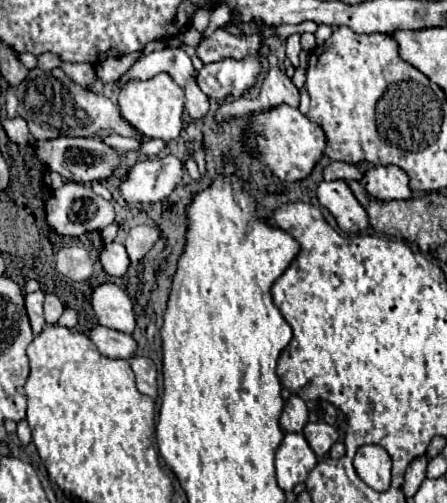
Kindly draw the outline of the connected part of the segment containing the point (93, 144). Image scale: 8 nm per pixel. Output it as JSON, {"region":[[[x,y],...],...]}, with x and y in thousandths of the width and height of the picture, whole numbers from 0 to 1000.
{"region":[[[121,274],[107,282],[81,286],[81,310],[121,342],[143,350],[148,358],[174,362],[174,366],[206,366],[206,362],[233,362],[242,358],[255,338],[273,322],[273,306],[260,294],[246,294],[224,274]]]}

